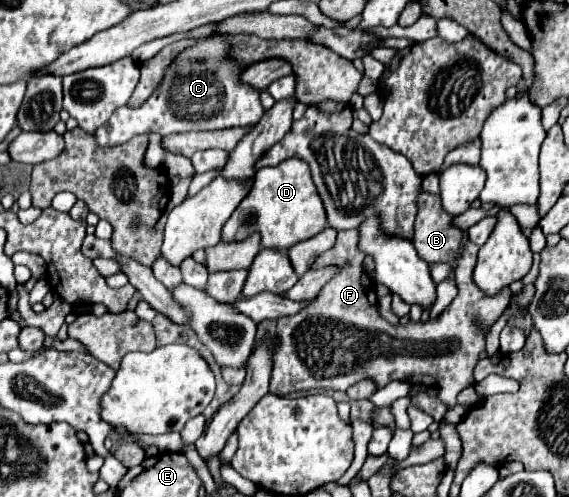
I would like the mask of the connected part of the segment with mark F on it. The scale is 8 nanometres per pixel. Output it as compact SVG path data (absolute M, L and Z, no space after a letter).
M342 230L338 232L336 244L322 252L310 268L322 268L322 266L338 266L340 272L336 278L330 278L326 286L320 290L320 294L298 314L294 316L282 316L278 320L266 320L258 324L258 338L254 342L254 350L258 342L272 338L274 340L274 366L269 385L269 391L276 396L286 396L296 390L308 390L308 388L334 388L334 390L348 390L352 384L370 378L376 388L384 388L392 380L402 380L408 384L418 386L434 386L438 388L438 398L444 400L450 408L456 404L456 396L460 390L474 386L474 366L478 362L478 354L484 350L484 332L482 328L490 328L498 316L508 308L508 294L510 290L504 288L498 296L482 296L482 292L476 288L472 280L472 272L476 266L480 246L474 242L466 242L460 262L456 264L456 286L460 286L458 296L452 300L452 304L438 316L438 320L430 320L426 324L408 322L404 326L390 326L380 314L378 314L378 300L374 294L376 284L370 282L368 272L364 270L364 254L358 250L358 230Z

